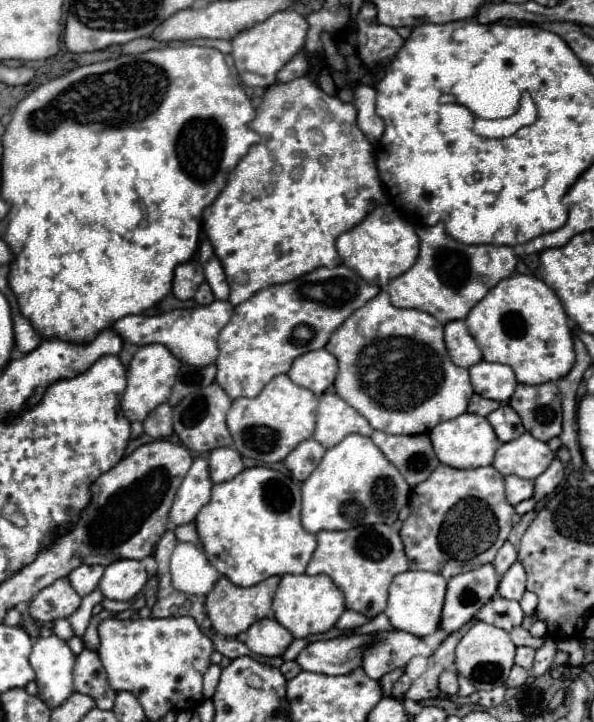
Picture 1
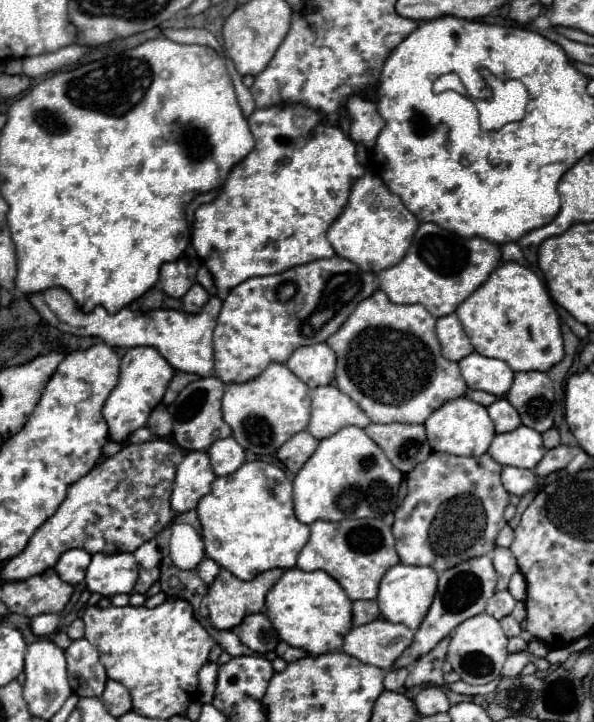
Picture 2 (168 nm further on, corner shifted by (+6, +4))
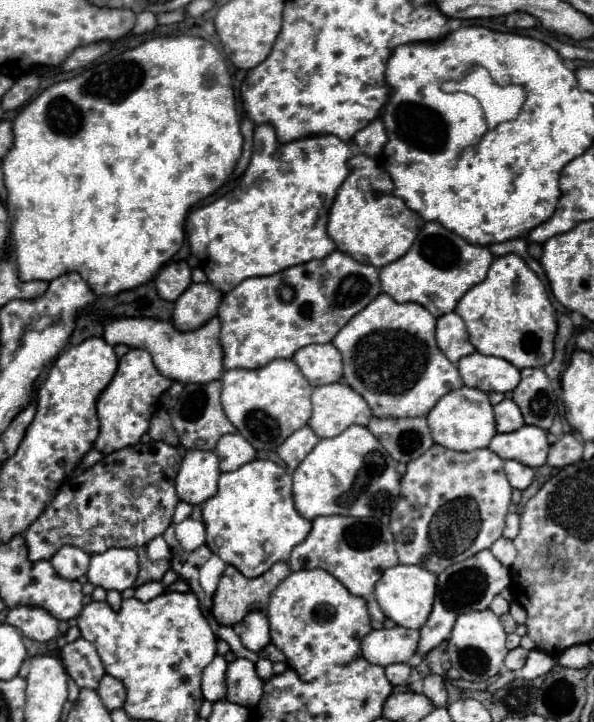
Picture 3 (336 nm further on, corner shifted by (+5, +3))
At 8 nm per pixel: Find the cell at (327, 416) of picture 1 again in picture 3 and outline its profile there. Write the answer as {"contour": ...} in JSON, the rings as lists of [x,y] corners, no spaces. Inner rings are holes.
{"contour":[[[340,382],[316,386],[312,392],[312,406],[314,410],[308,424],[318,438],[334,438],[352,424],[368,426],[372,418],[366,400]]]}

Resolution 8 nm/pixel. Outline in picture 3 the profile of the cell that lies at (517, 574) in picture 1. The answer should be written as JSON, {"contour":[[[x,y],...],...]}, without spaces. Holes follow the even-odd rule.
{"contour":[[[504,538],[496,540],[496,542],[492,544],[490,552],[492,552],[492,554],[496,556],[496,560],[498,560],[502,566],[506,566],[506,568],[510,568],[512,562],[514,562],[514,558],[516,558],[516,548],[514,548],[514,544],[512,544],[510,540],[504,540]]]}

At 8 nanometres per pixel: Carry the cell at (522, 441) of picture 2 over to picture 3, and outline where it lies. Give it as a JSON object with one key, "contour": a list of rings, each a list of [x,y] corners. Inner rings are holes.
{"contour":[[[522,426],[520,430],[508,434],[496,434],[488,448],[502,460],[516,460],[530,468],[538,468],[546,462],[548,440],[542,428]]]}

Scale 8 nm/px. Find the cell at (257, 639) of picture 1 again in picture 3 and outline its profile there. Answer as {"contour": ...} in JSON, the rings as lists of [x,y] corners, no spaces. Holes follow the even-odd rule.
{"contour":[[[250,612],[234,626],[242,644],[252,652],[262,652],[270,644],[270,626],[264,612]]]}

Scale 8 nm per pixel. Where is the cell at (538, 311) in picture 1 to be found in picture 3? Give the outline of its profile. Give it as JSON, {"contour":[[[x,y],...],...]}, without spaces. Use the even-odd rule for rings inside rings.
{"contour":[[[516,254],[496,258],[484,282],[470,288],[454,312],[464,320],[472,346],[486,356],[504,358],[518,370],[544,368],[554,356],[556,312],[540,278]]]}

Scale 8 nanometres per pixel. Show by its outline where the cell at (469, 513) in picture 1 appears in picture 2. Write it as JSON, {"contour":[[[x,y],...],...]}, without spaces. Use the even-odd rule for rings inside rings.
{"contour":[[[435,451],[433,455],[429,455],[429,459],[425,459],[425,463],[417,463],[417,467],[413,467],[413,471],[409,471],[407,475],[407,495],[395,511],[393,535],[399,561],[403,565],[429,565],[435,567],[437,573],[443,573],[457,563],[493,551],[497,533],[507,523],[503,519],[503,511],[509,505],[509,493],[501,485],[499,477],[501,469],[503,467],[487,453],[479,457],[459,457]]]}

